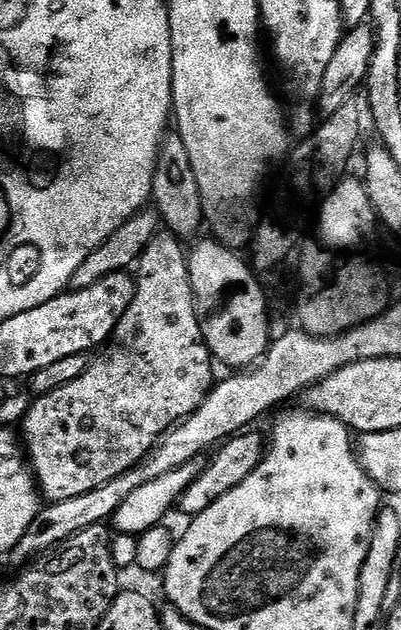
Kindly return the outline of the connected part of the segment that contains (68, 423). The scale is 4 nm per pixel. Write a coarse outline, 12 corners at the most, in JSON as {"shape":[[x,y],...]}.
{"shape":[[160,231],[112,344],[20,423],[41,496],[124,475],[214,377]]}

